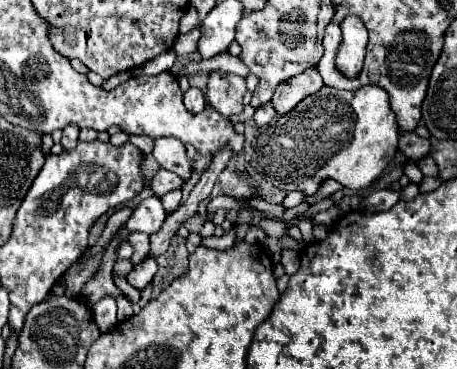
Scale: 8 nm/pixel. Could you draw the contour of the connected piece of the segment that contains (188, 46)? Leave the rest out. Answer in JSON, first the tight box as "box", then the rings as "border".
{"box":[173,26,201,55],"border":[[[197,26],[195,29],[187,34],[179,34],[173,46],[177,55],[188,55],[197,50],[199,37],[201,36],[201,27]]]}

